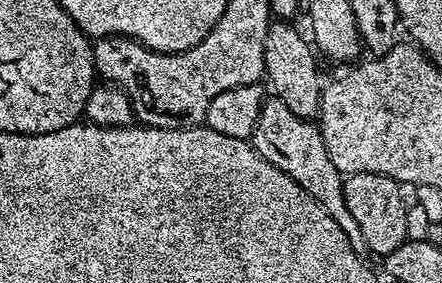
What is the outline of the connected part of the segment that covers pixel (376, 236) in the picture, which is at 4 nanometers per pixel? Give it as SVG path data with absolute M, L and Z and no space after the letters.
M372 172L363 174L348 174L343 177L344 204L348 204L348 212L356 219L360 228L360 236L364 236L364 244L372 255L385 256L396 252L400 244L407 242L406 219L407 199L402 199L403 187L388 176L380 176Z

